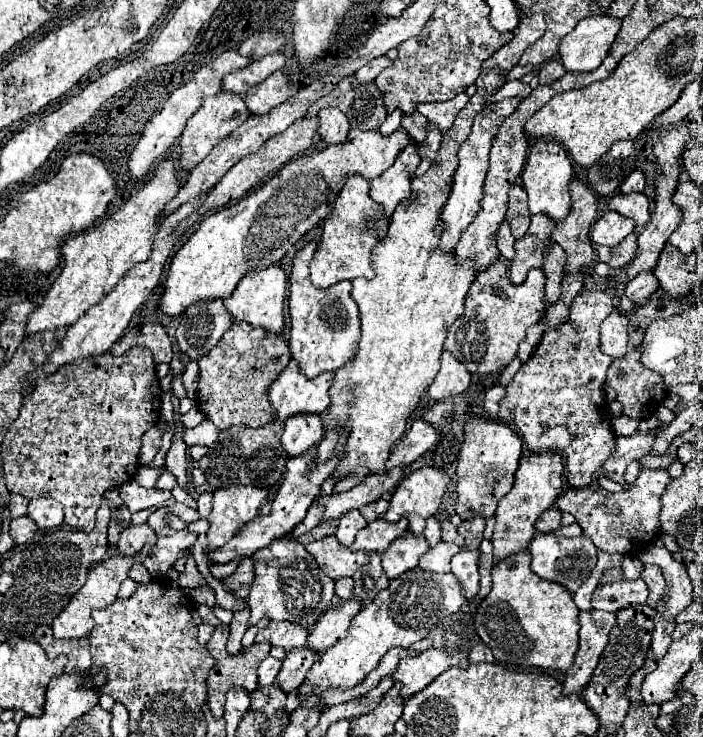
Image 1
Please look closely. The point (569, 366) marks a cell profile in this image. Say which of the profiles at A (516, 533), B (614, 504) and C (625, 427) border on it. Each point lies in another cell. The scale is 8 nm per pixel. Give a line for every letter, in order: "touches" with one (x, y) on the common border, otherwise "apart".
A: touches (550, 451)
B: touches (579, 487)
C: touches (612, 428)

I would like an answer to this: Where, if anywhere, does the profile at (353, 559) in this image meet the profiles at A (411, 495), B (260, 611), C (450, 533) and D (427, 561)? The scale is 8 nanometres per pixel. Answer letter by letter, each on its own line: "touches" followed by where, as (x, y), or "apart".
A: apart
B: touches (318, 564)
C: apart
D: apart

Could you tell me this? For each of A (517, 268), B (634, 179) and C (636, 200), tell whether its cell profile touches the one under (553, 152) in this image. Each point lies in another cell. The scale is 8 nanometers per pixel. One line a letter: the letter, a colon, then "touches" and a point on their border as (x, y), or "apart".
A: touches (544, 214)
B: apart
C: apart

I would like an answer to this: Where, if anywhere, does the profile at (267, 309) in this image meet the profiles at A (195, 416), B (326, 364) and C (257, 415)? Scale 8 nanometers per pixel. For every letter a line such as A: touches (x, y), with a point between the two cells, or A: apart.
A: apart
B: touches (287, 287)
C: touches (256, 326)

